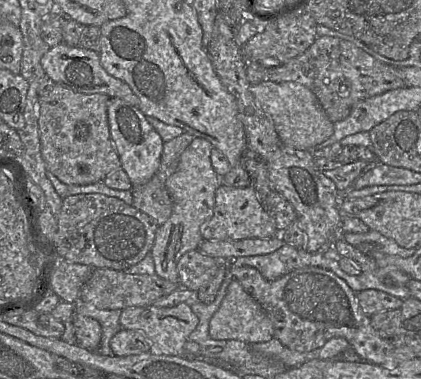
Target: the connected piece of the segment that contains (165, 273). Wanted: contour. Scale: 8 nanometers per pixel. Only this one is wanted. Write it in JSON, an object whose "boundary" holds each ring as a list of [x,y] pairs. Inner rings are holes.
{"boundary":[[[195,137],[182,153],[176,171],[166,180],[173,211],[170,218],[158,226],[155,241],[151,249],[156,274],[173,283],[179,283],[177,264],[188,251],[197,250],[203,241],[202,225],[214,213],[215,194],[222,184],[222,178],[215,172],[211,163],[211,151],[214,146],[206,139]]]}

